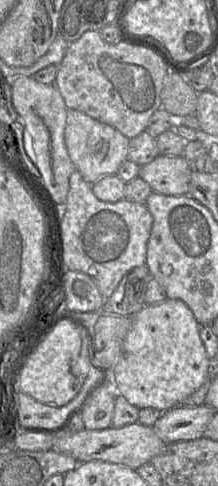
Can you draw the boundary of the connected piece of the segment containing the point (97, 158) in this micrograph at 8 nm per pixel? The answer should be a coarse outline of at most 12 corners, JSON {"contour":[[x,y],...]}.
{"contour":[[67,108],[65,145],[88,184],[117,174],[129,140]]}

